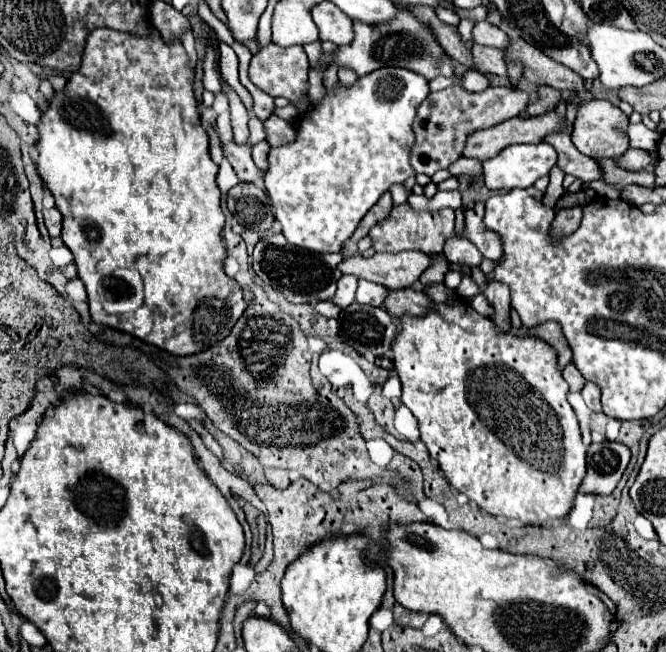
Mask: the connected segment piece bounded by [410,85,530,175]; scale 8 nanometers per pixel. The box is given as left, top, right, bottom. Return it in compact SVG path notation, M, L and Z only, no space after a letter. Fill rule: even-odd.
M452 85L444 91L430 93L418 107L418 115L414 119L416 143L410 157L414 171L434 175L440 169L448 169L458 157L462 157L466 139L474 131L494 127L506 119L522 115L528 103L530 93L514 87L490 87L482 93L468 93L458 85Z

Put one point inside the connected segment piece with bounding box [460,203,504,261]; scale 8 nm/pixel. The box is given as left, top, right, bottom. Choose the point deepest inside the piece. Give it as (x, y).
(489, 244)

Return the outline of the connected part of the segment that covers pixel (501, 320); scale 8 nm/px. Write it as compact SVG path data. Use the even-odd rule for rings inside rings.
M488 281L482 293L490 299L490 305L496 309L496 313L492 315L492 321L494 321L500 329L508 331L508 329L510 329L510 325L508 325L510 293L508 293L506 283L500 283L500 281Z

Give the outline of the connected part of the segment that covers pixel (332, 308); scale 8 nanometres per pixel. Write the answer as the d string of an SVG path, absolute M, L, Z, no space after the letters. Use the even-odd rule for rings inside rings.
M320 301L316 307L314 307L314 311L318 313L318 315L322 315L322 317L338 317L338 313L340 313L340 307L336 307L332 301Z

